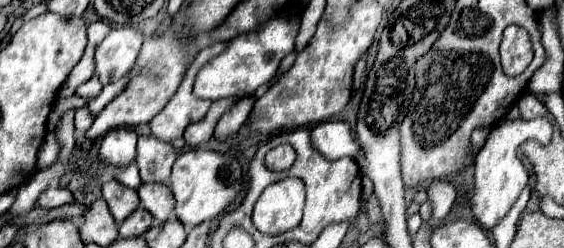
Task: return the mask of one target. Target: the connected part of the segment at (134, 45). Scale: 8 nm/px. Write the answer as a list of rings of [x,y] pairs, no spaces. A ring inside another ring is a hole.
[[[115,27],[95,49],[95,73],[103,85],[125,77],[139,55],[143,35],[131,27]]]

